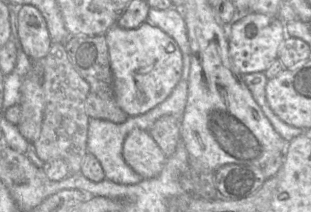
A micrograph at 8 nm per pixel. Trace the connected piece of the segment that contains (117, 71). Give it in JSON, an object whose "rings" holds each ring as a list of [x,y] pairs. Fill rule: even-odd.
{"rings":[[[147,22],[136,29],[123,29],[115,24],[104,35],[118,107],[128,116],[137,116],[163,102],[182,76],[182,54],[176,41]]]}

